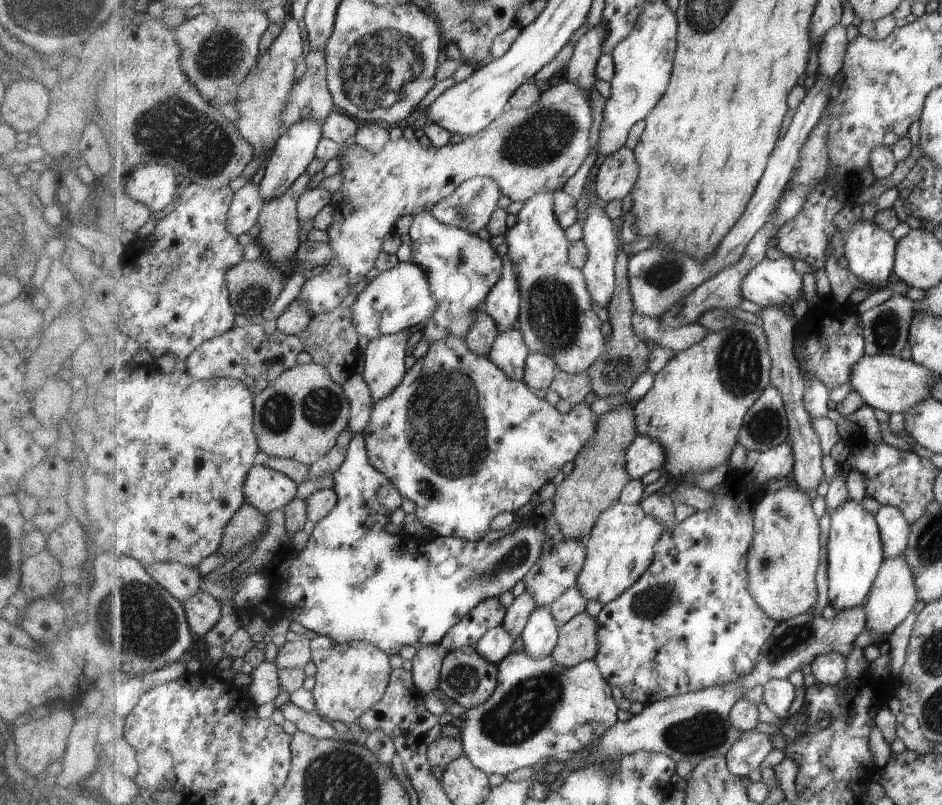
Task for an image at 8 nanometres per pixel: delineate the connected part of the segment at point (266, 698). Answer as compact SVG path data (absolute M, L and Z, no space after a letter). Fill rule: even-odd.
M264 661L253 668L250 675L252 682L246 691L256 707L274 702L277 696L282 694L283 686L281 686L279 676L279 666L274 662Z

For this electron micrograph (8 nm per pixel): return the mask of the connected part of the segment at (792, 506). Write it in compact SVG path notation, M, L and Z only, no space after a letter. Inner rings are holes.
M798 485L767 493L755 507L755 534L749 552L749 590L779 623L806 614L817 604L815 574L821 564L821 528L807 492Z

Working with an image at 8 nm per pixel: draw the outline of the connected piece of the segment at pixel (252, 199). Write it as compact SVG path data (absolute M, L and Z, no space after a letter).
M248 182L236 192L229 210L228 230L233 236L241 236L258 224L264 201L260 184Z

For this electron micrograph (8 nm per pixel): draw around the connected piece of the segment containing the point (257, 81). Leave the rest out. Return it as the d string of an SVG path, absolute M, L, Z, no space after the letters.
M289 17L283 24L283 32L273 45L263 52L258 59L257 66L247 74L245 82L239 86L236 110L239 119L236 126L243 138L255 148L256 156L268 161L273 154L279 138L286 132L283 124L283 112L289 104L297 79L295 68L303 61L301 56L305 52L303 48L303 30L297 20Z

